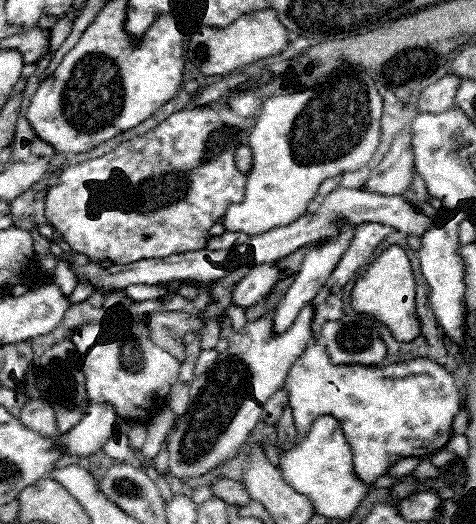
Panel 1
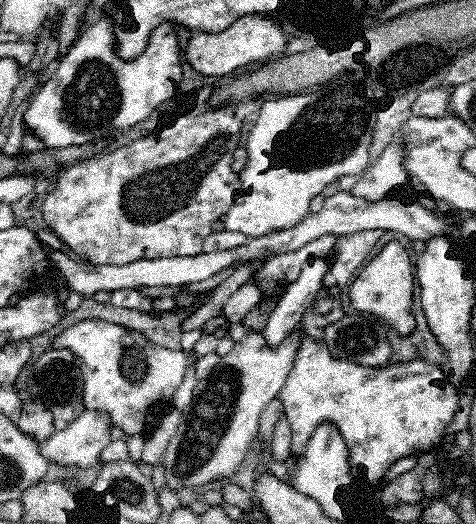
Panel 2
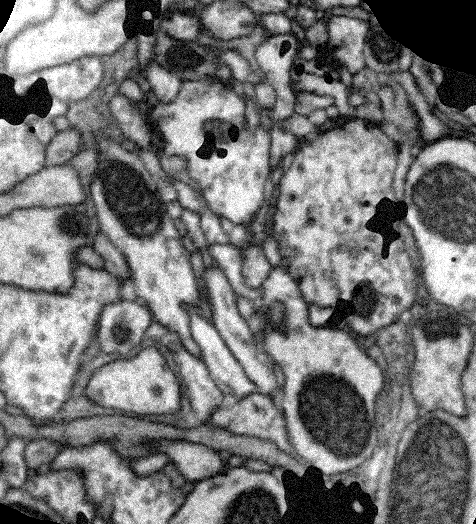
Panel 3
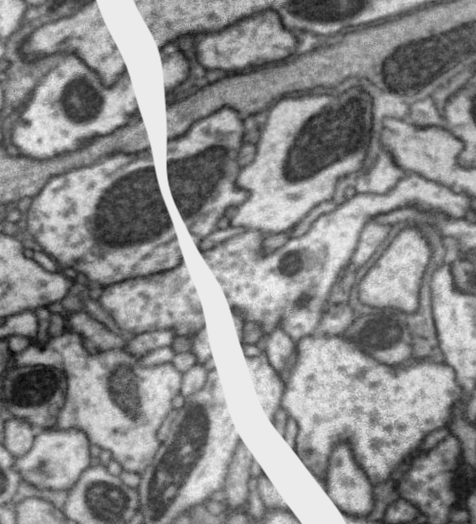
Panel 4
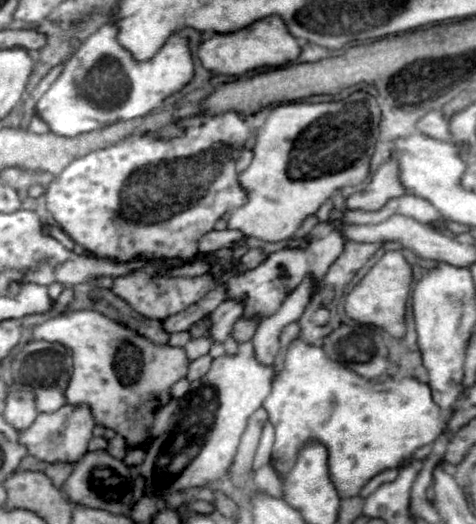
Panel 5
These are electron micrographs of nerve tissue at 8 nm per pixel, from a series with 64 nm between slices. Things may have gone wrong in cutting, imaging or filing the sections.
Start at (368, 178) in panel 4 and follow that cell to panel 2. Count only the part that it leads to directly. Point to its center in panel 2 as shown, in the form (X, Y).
(387, 175)

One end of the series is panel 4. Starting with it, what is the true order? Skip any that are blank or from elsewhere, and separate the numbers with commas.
4, 5, 2, 1, 3

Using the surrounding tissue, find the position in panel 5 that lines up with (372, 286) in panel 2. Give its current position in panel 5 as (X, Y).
(370, 296)

